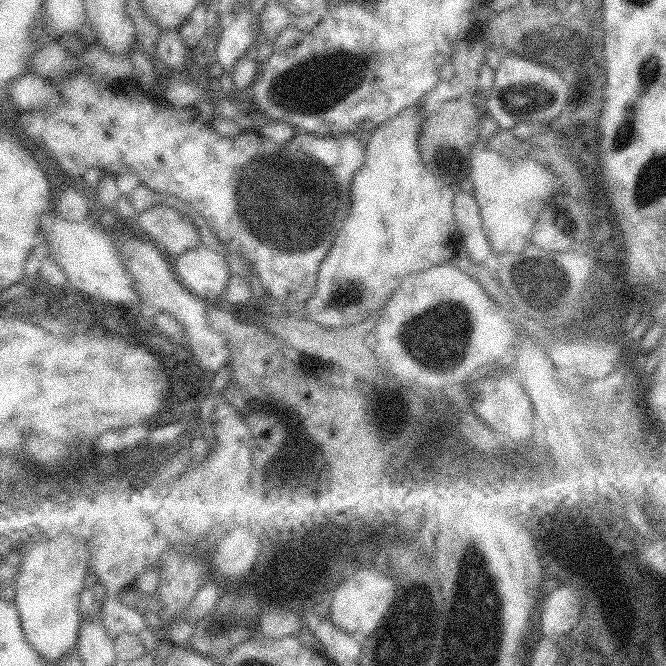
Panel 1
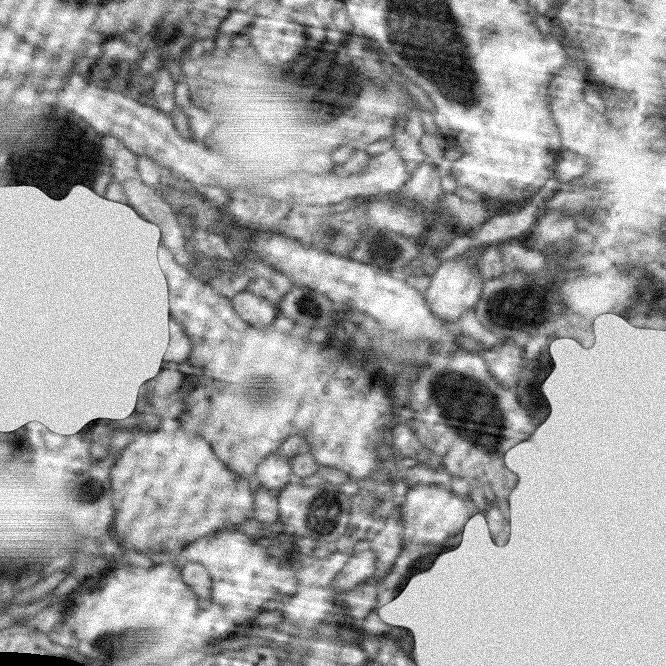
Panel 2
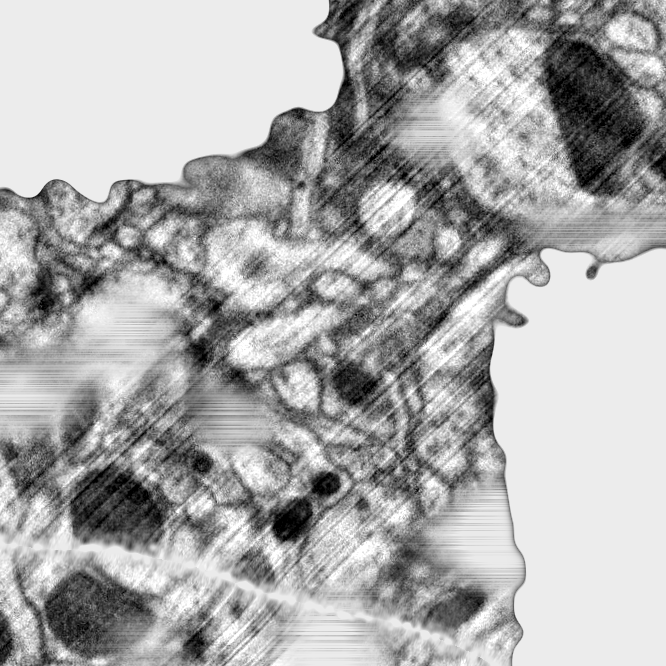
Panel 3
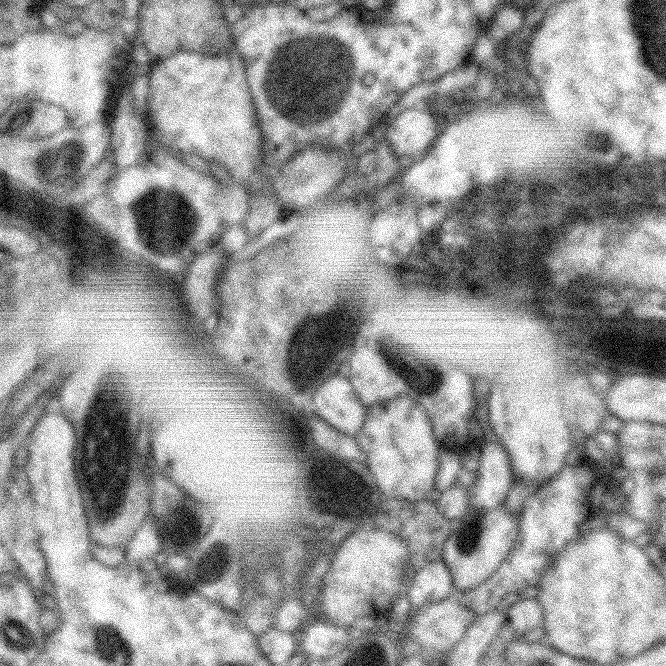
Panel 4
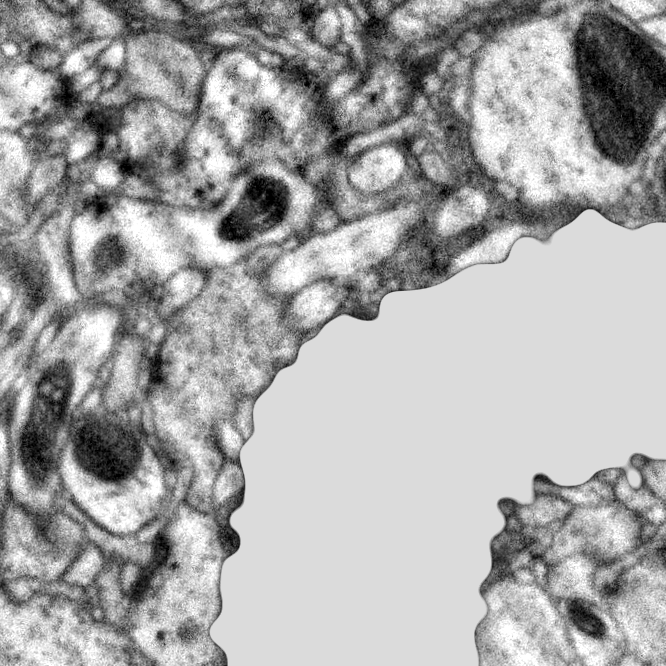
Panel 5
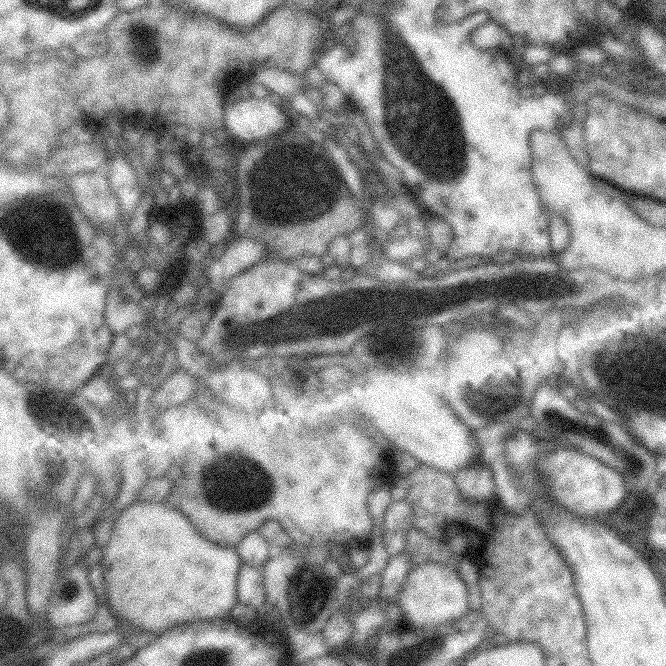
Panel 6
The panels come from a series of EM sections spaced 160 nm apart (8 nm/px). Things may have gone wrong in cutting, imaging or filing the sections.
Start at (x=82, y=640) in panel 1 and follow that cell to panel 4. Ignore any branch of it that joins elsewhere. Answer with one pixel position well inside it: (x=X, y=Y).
(x=486, y=492)

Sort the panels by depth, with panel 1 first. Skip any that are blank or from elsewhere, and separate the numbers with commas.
1, 4, 5, 3, 2, 6

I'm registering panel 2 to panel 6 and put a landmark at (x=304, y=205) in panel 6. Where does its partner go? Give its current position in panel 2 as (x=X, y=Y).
(x=315, y=120)

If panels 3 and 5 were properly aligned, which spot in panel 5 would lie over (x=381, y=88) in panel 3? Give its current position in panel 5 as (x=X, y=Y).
(x=391, y=34)

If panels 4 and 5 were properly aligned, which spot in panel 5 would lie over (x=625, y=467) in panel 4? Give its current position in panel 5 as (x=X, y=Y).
(x=555, y=532)

